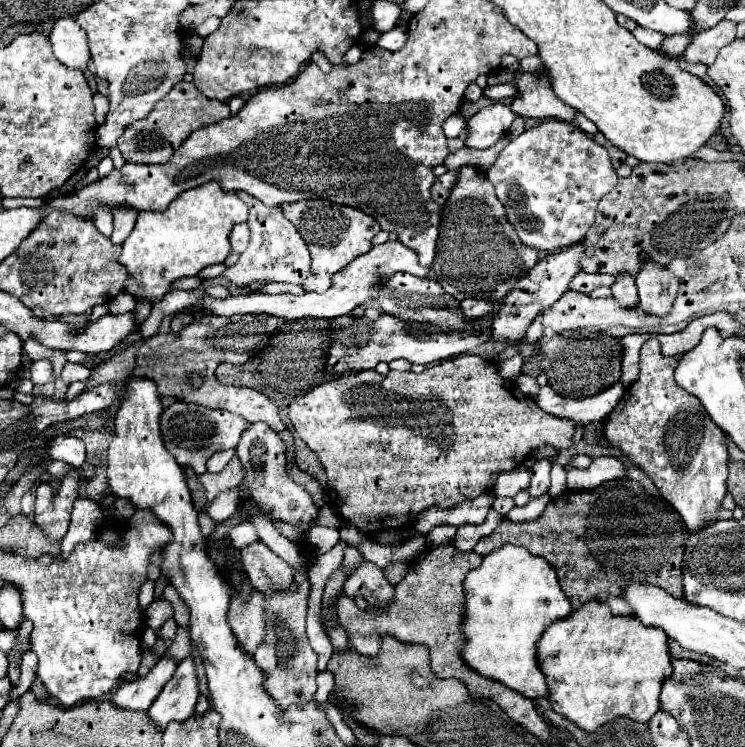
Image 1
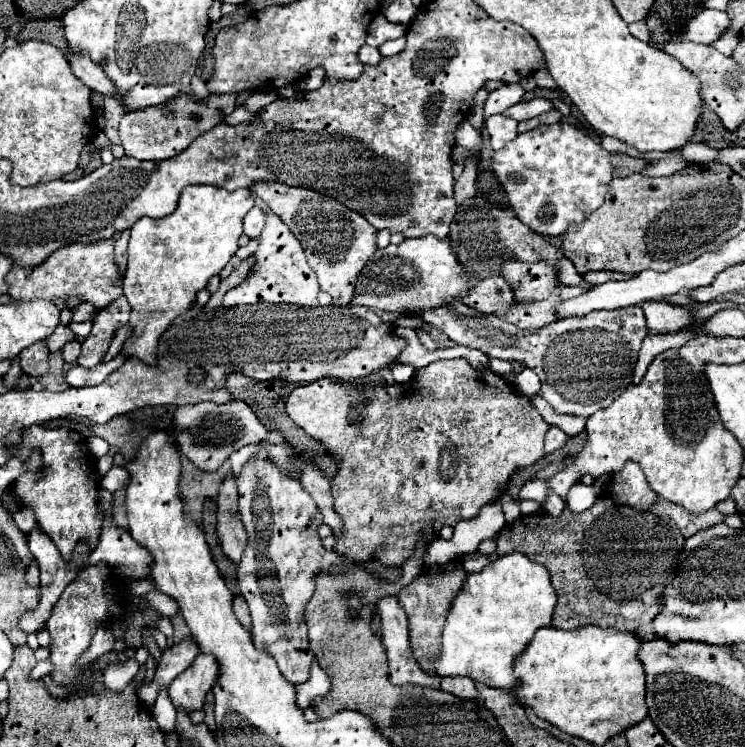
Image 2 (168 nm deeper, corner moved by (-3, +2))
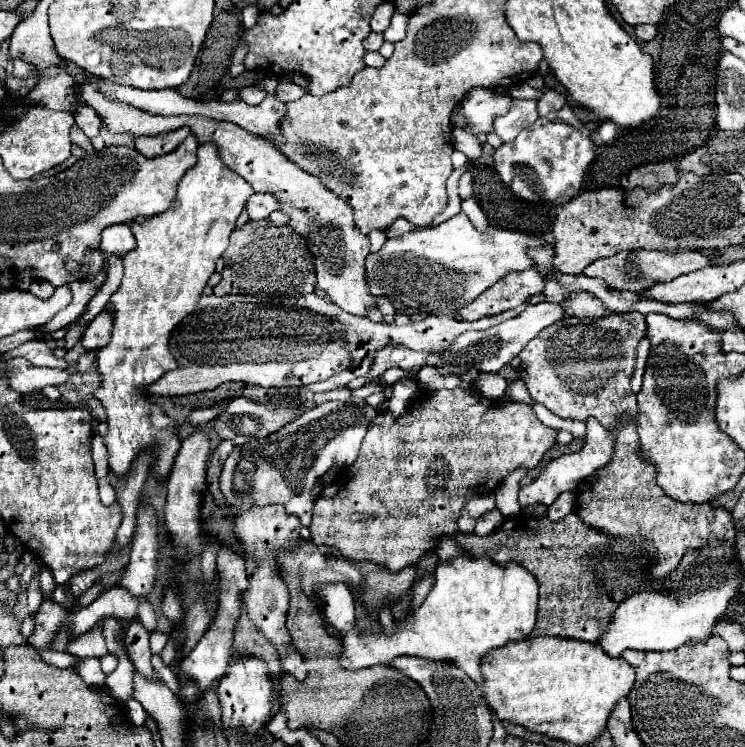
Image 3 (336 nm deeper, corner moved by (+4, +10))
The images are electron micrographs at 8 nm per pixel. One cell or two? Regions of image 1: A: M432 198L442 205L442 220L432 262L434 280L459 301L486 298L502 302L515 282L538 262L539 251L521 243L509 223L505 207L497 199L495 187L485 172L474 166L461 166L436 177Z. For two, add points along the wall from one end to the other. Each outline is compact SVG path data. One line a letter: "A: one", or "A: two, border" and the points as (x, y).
A: two, border (458, 169), (454, 186), (443, 205)

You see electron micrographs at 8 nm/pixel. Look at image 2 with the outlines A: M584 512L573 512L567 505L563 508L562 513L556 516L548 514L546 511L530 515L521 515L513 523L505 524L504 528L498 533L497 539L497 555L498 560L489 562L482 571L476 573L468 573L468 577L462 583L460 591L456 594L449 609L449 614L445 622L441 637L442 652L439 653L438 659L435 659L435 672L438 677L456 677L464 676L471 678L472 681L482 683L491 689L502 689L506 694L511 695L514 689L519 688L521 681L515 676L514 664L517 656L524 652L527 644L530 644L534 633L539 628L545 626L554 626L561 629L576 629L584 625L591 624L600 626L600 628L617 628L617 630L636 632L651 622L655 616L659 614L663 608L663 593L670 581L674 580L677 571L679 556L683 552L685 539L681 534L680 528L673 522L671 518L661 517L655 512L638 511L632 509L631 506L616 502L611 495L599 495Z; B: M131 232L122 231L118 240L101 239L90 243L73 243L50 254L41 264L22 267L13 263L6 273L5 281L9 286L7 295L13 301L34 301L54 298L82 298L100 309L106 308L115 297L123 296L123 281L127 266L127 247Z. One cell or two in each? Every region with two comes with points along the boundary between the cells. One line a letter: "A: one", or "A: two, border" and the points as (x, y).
A: two, border (499, 556), (511, 551), (521, 551), (544, 566), (557, 596), (551, 625)
B: two, border (115, 240), (114, 262), (118, 269), (123, 272)

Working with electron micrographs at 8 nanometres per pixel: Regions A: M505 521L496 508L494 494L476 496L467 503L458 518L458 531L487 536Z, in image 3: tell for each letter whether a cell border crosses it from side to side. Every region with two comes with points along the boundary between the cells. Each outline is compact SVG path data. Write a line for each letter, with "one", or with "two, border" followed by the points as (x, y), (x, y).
A: two, border (495, 507), (485, 511), (475, 521), (473, 531)

